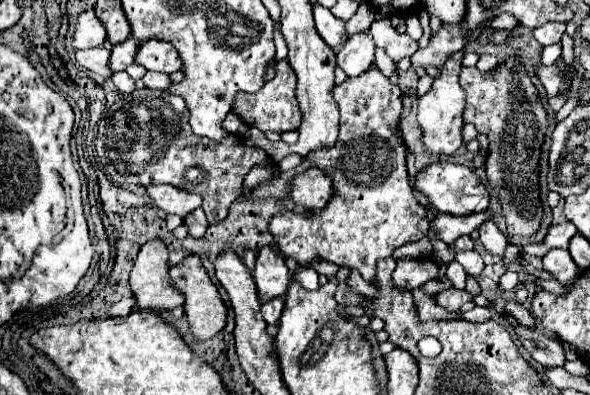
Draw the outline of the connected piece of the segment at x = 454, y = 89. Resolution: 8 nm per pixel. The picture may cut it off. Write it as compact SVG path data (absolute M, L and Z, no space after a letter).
M458 51L456 55L450 55L448 63L440 69L442 75L434 79L432 91L426 95L418 97L418 125L422 129L422 143L426 151L438 155L438 157L448 157L454 155L462 147L462 109L464 109L464 91L458 85L458 75L462 69L462 57L464 53Z

